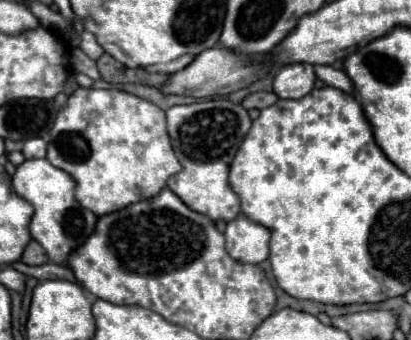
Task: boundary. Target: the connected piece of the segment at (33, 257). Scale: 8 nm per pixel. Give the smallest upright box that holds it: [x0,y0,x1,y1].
[21,241,49,265]

